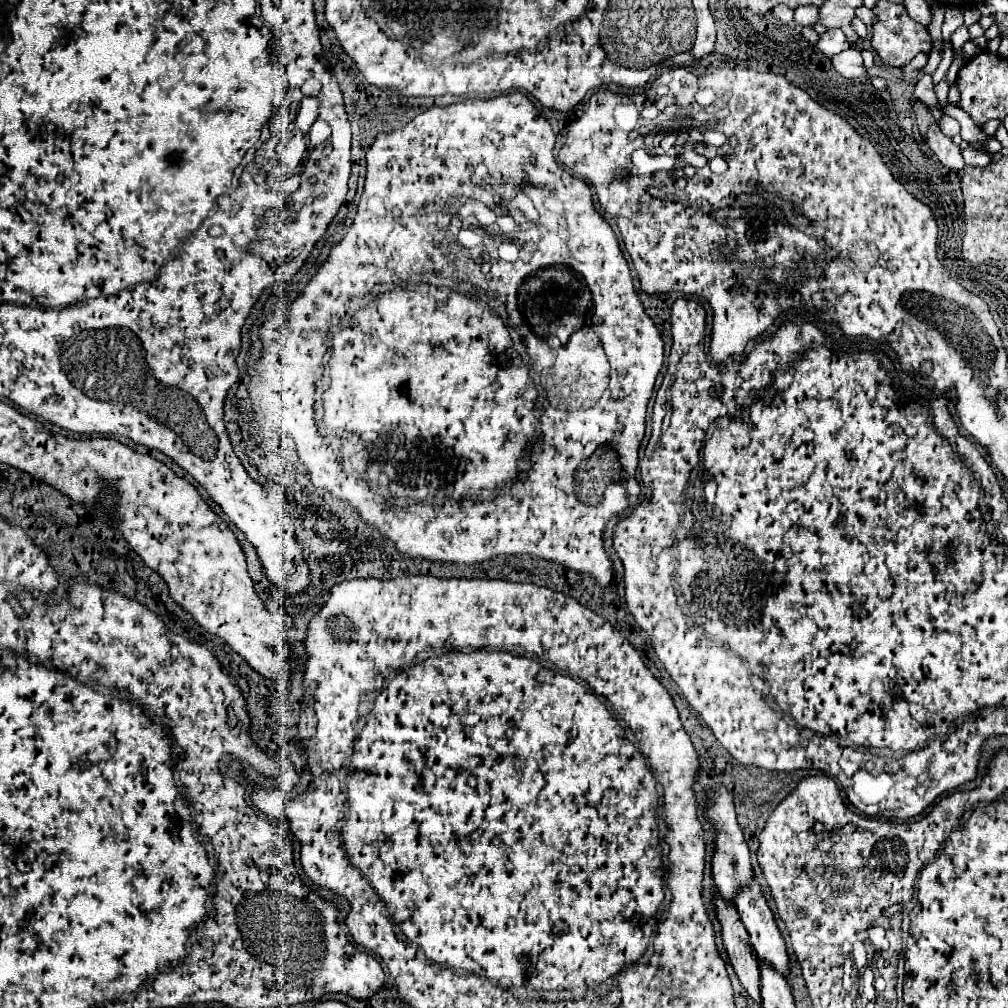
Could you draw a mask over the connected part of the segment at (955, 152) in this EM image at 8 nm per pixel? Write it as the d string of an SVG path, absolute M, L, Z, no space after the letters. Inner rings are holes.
M936 123L930 125L928 135L926 135L926 143L928 143L930 151L938 157L938 161L940 161L944 167L948 167L948 169L952 169L952 171L962 171L964 159L962 159L962 155L960 155L960 149L952 143L950 137L946 137L946 135L940 131L940 127L936 127Z

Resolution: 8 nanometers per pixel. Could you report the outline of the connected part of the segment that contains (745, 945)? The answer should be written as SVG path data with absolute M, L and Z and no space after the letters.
M714 893L714 911L722 925L722 939L728 959L742 983L742 987L760 1003L760 971L758 957L750 943L750 935L740 921L740 913L720 893Z

